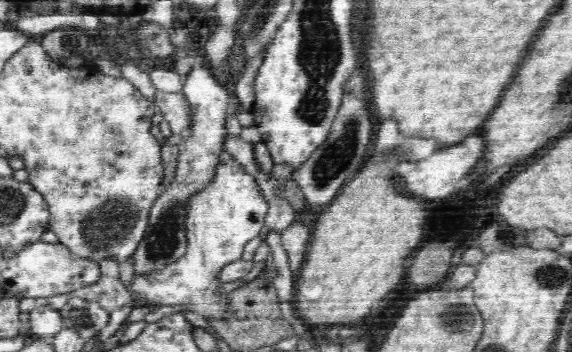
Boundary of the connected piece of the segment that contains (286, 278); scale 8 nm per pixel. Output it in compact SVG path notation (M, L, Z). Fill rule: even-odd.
M268 232L264 235L272 257L274 257L273 265L276 268L276 275L274 275L272 285L276 288L280 300L290 302L295 285L295 276L289 266L288 254L281 244L281 235L276 234L276 232Z

